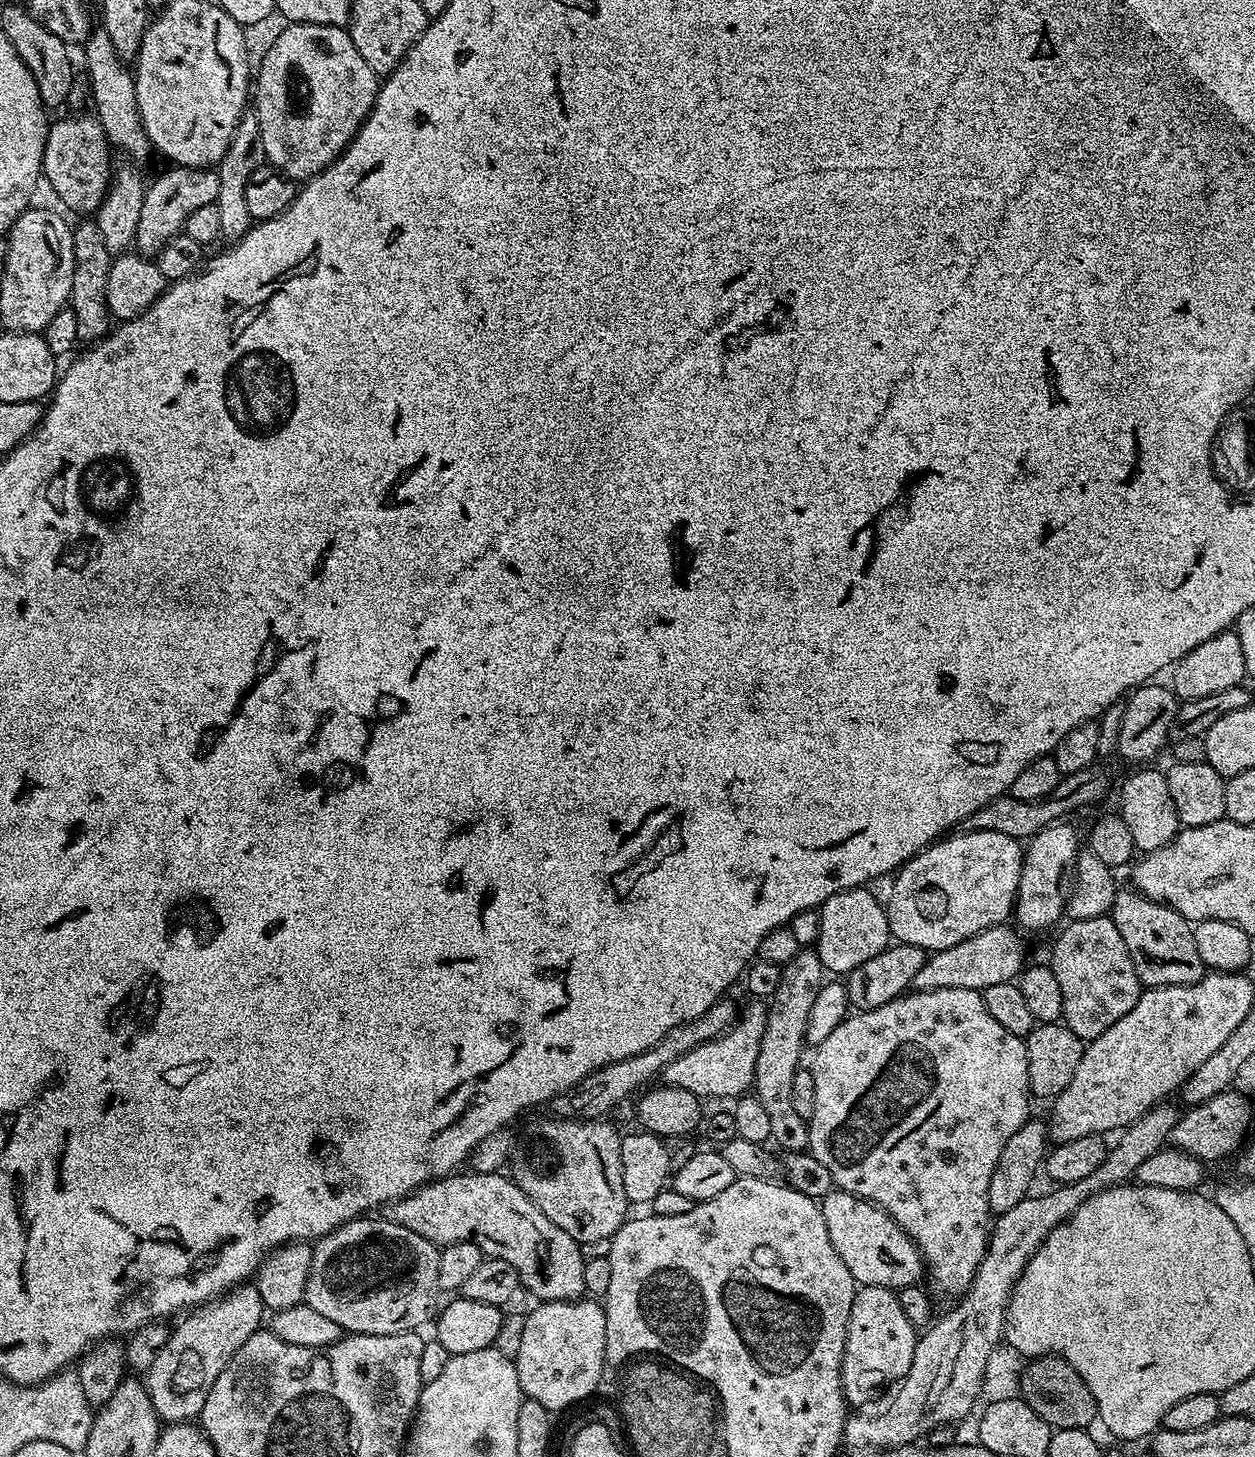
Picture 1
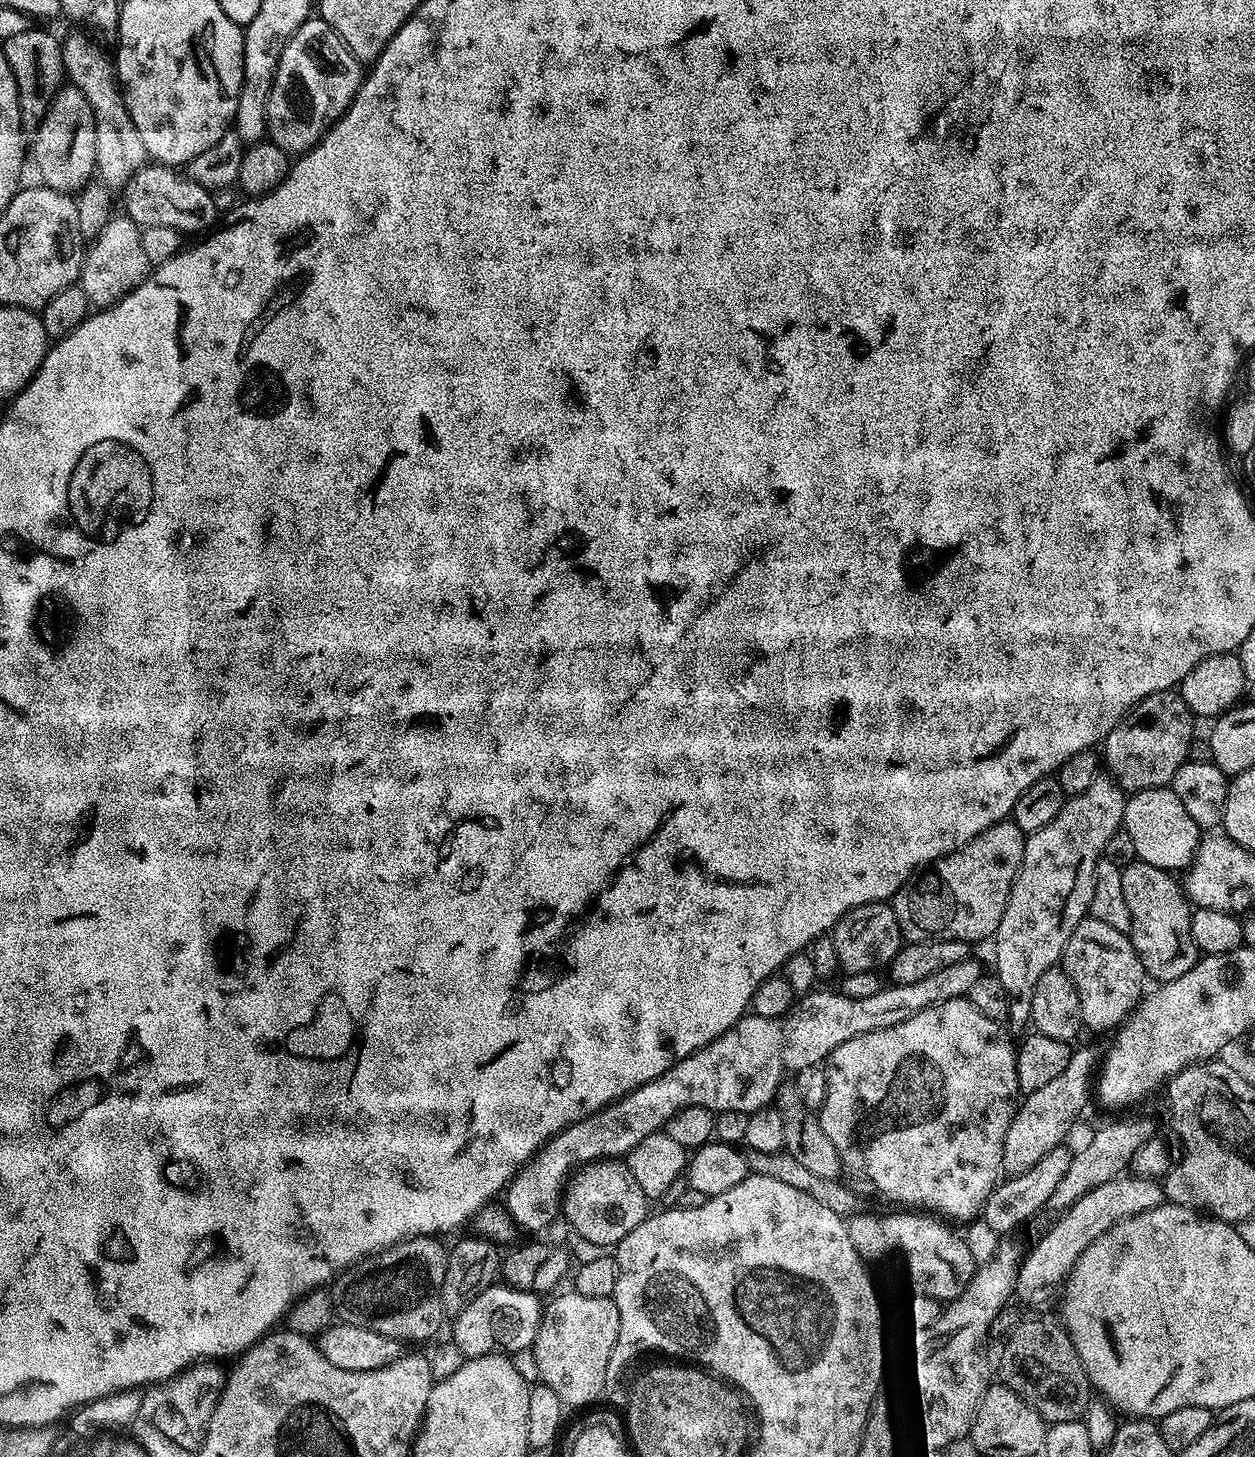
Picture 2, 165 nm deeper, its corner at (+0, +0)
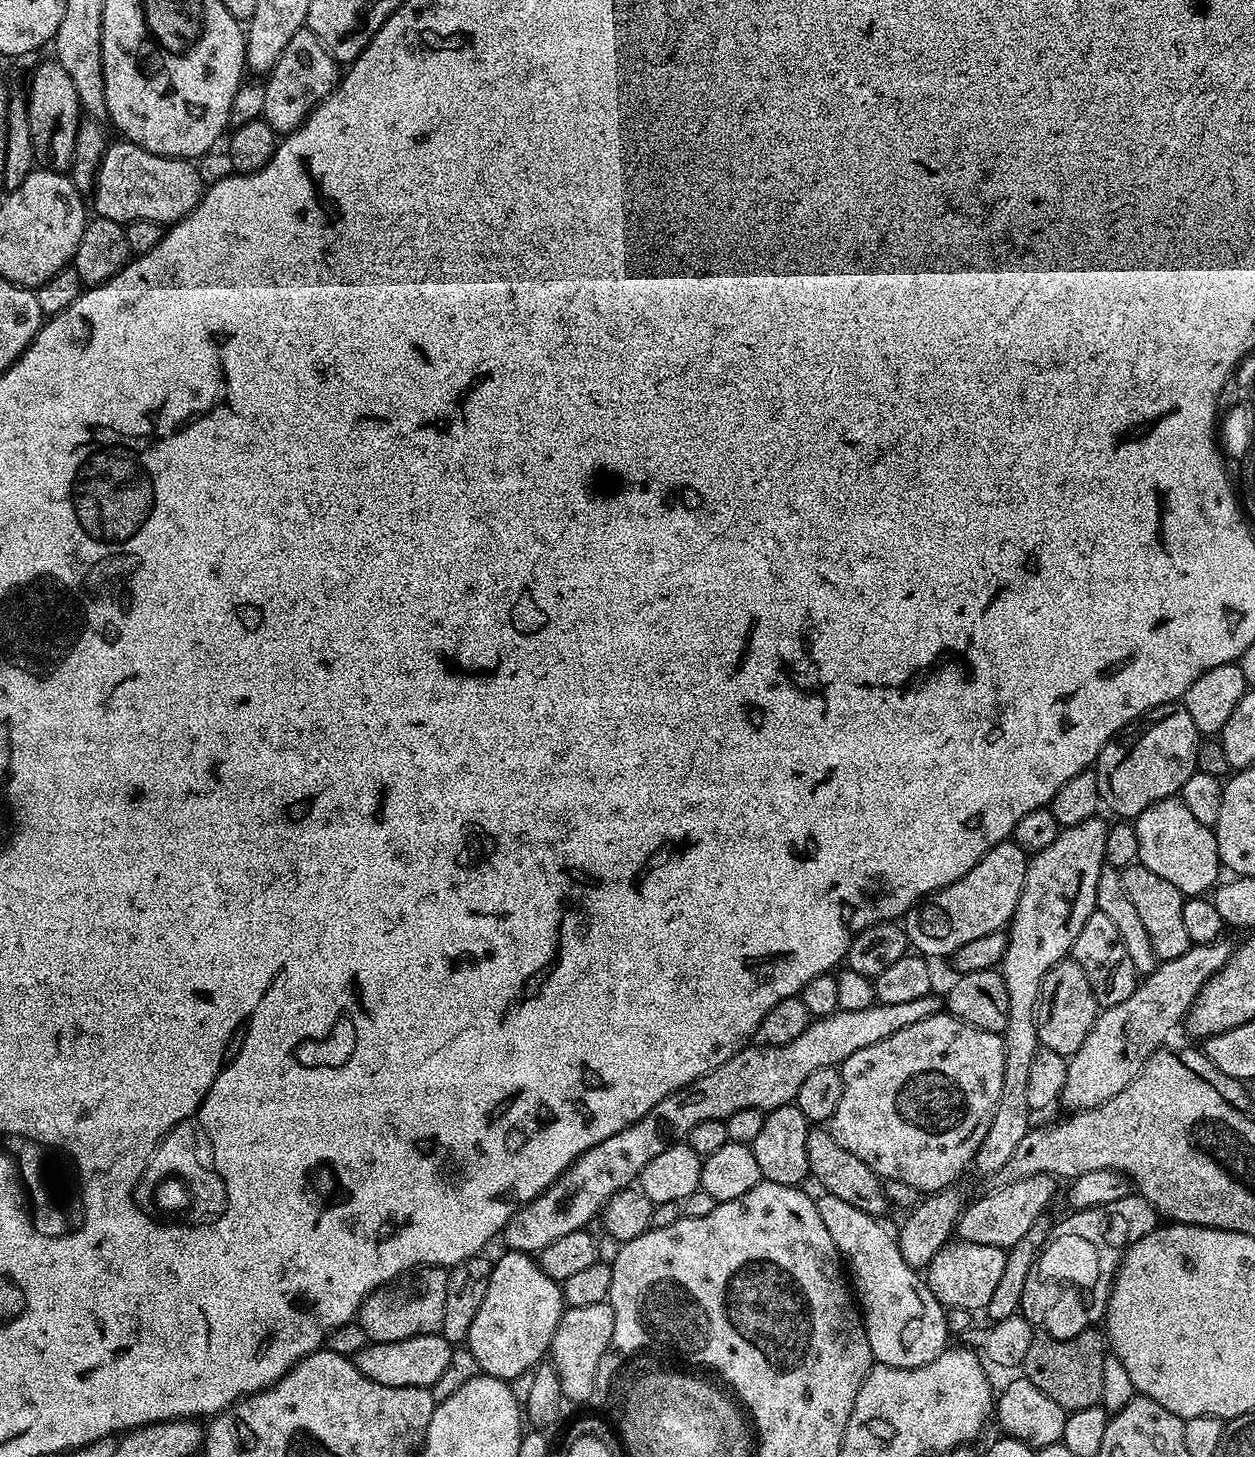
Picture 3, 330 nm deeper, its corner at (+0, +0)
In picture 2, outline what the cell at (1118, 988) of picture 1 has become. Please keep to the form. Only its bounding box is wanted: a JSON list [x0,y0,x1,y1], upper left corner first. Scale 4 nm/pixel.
[1062,918,1146,1033]

